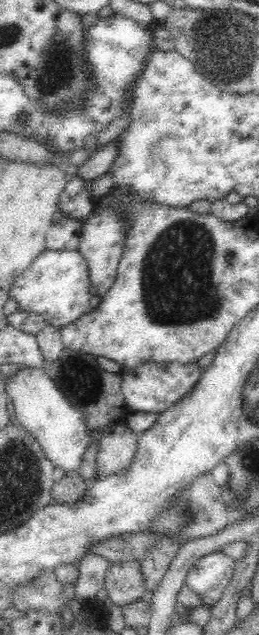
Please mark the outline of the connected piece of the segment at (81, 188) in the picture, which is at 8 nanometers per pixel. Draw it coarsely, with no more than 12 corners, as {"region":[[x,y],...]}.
{"region":[[77,176],[59,196],[57,211],[85,220],[96,206],[91,182]]}

